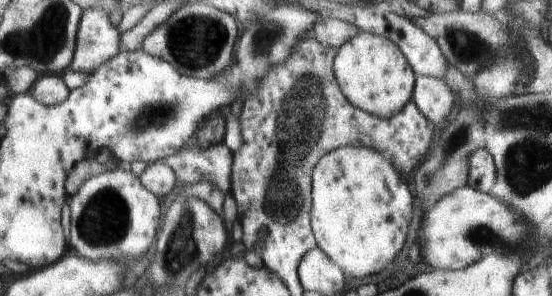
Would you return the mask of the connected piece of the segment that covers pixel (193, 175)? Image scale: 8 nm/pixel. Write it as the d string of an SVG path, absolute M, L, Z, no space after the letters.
M225 143L199 145L183 149L183 153L175 153L164 161L176 175L178 186L197 183L201 179L212 180L223 191L231 191L231 167L233 153Z

